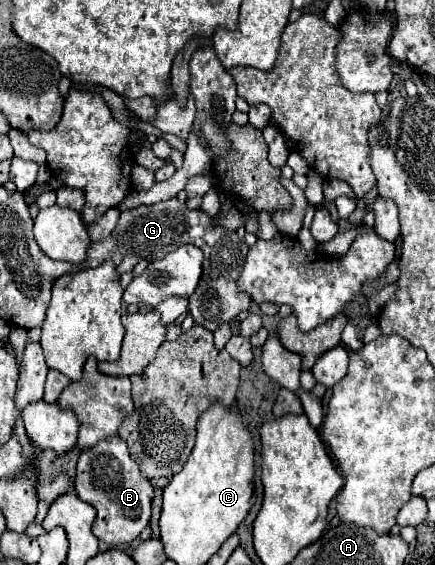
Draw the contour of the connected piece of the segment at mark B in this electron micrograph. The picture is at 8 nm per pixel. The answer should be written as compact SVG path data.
M119 435L101 441L79 455L75 491L83 501L91 503L97 509L93 533L109 547L133 543L139 533L149 525L153 485L147 477L139 473L137 463L129 455L127 443Z

